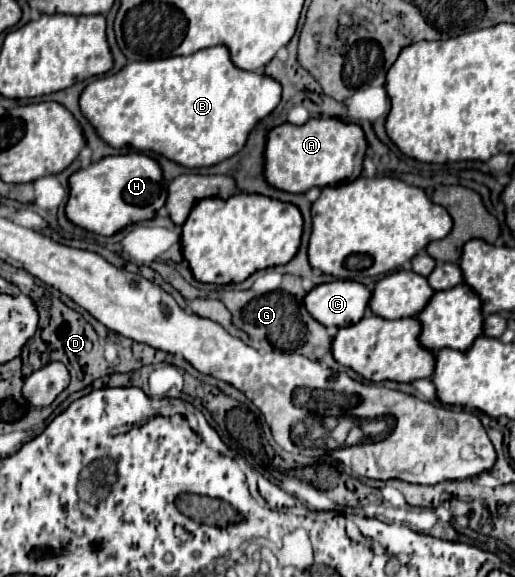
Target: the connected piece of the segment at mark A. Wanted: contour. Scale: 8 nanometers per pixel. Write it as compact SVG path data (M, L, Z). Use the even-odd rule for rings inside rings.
M308 119L296 127L290 123L270 129L264 149L266 181L288 193L304 193L310 187L328 187L360 177L366 139L360 125L342 123L340 119Z

